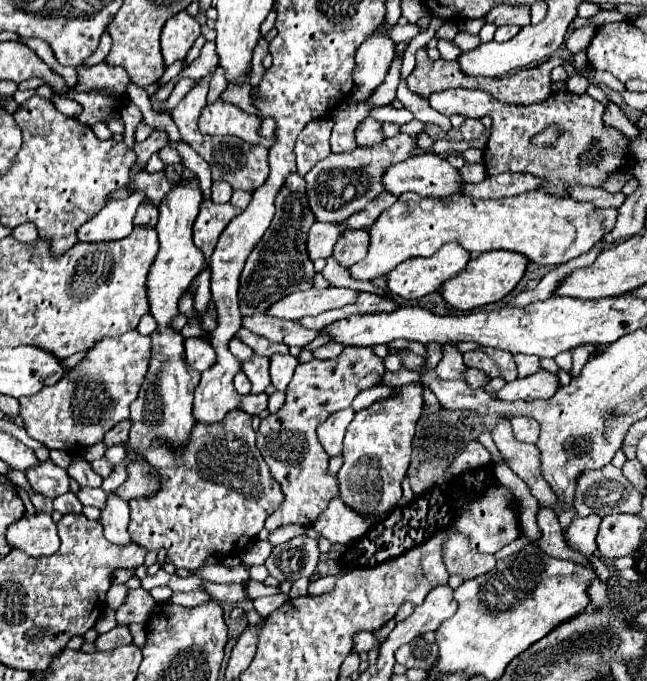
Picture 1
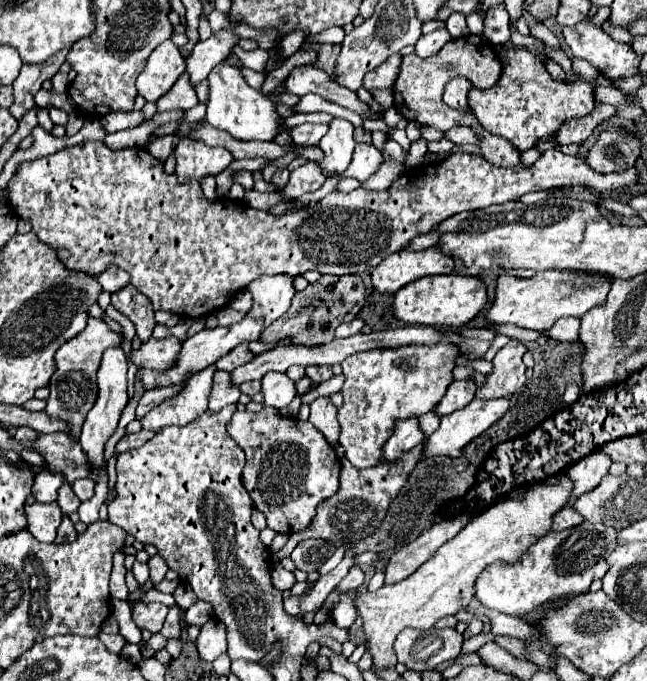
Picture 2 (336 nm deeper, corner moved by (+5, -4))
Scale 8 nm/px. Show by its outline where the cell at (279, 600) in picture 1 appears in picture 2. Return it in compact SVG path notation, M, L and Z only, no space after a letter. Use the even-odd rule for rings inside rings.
M218 619L208 621L206 625L202 625L200 637L196 639L196 647L202 659L206 661L214 661L216 657L220 657L222 653L226 653L226 627L222 627L222 623L218 623Z

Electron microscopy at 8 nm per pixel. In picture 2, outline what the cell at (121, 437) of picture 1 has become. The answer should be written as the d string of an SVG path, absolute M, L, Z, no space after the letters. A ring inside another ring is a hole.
M126 285L122 287L122 291L114 291L112 305L134 323L136 335L140 341L146 341L152 337L152 329L156 325L152 303L150 299L146 299L146 295L142 295L140 291L134 291L134 285Z

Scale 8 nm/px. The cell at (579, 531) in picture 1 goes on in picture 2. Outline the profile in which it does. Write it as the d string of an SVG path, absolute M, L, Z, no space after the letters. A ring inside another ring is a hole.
M564 507L562 511L558 511L558 513L554 515L554 525L552 525L552 529L554 529L554 531L564 531L564 529L576 527L580 521L584 521L582 515L578 515L572 507Z

